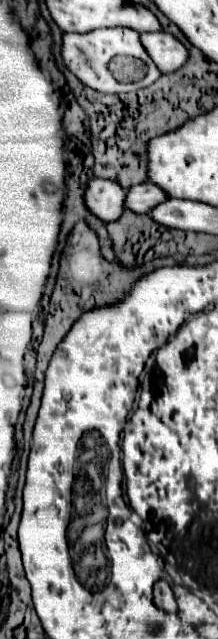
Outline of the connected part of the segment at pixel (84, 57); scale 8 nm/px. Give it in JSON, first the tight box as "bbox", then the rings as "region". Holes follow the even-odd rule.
{"bbox":[62,27,162,93],"region":[[[112,27],[112,29],[96,29],[90,33],[64,33],[64,43],[62,43],[62,57],[66,67],[88,87],[100,91],[100,93],[128,93],[128,91],[136,91],[142,87],[152,85],[154,81],[158,81],[162,77],[160,69],[154,65],[154,61],[150,59],[150,55],[146,53],[142,41],[140,41],[140,33],[128,27]],[[116,55],[132,55],[142,59],[148,65],[148,75],[142,81],[136,83],[118,83],[114,79],[114,75],[108,69],[108,63],[112,61],[112,57]]]}

